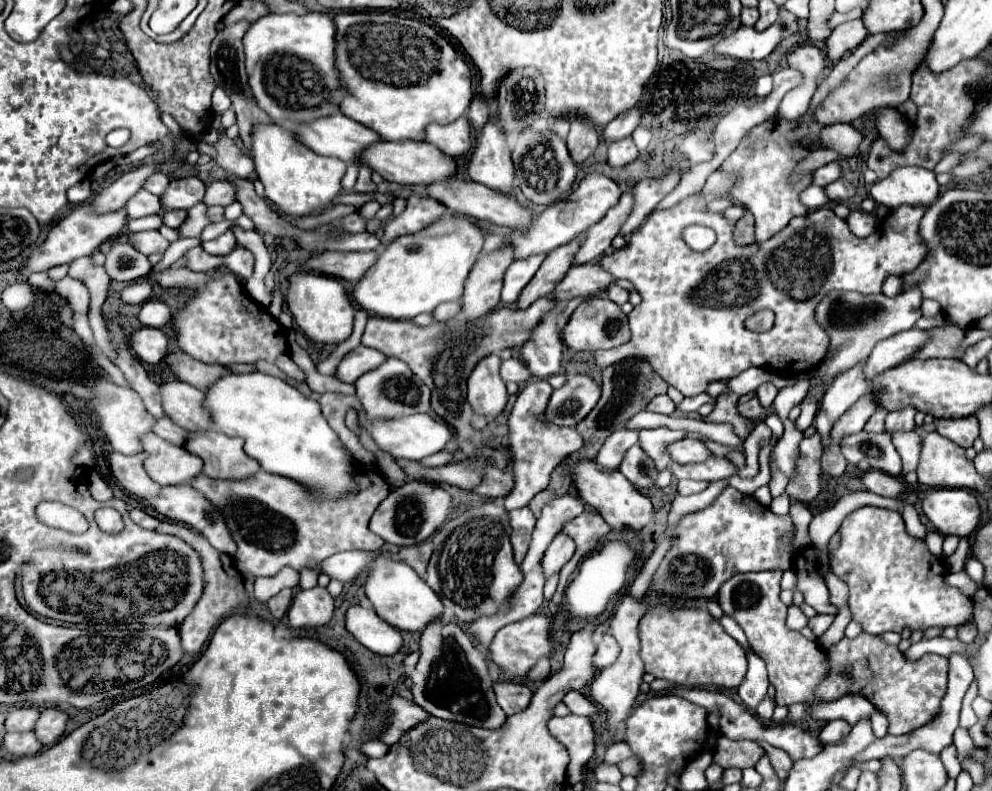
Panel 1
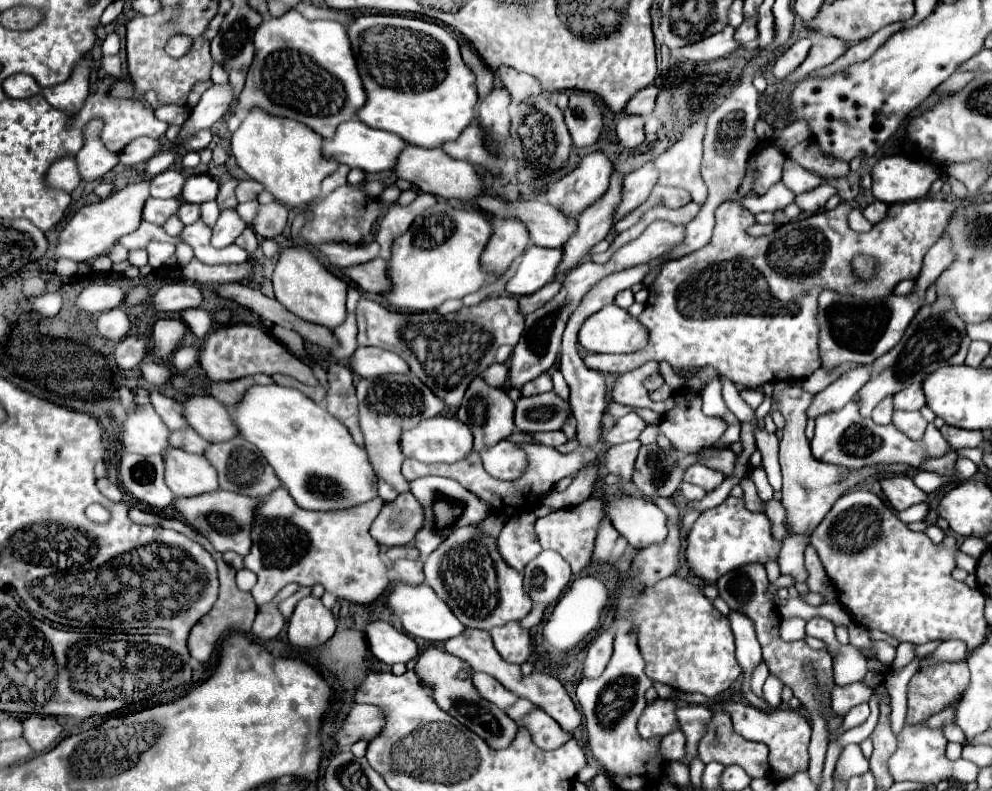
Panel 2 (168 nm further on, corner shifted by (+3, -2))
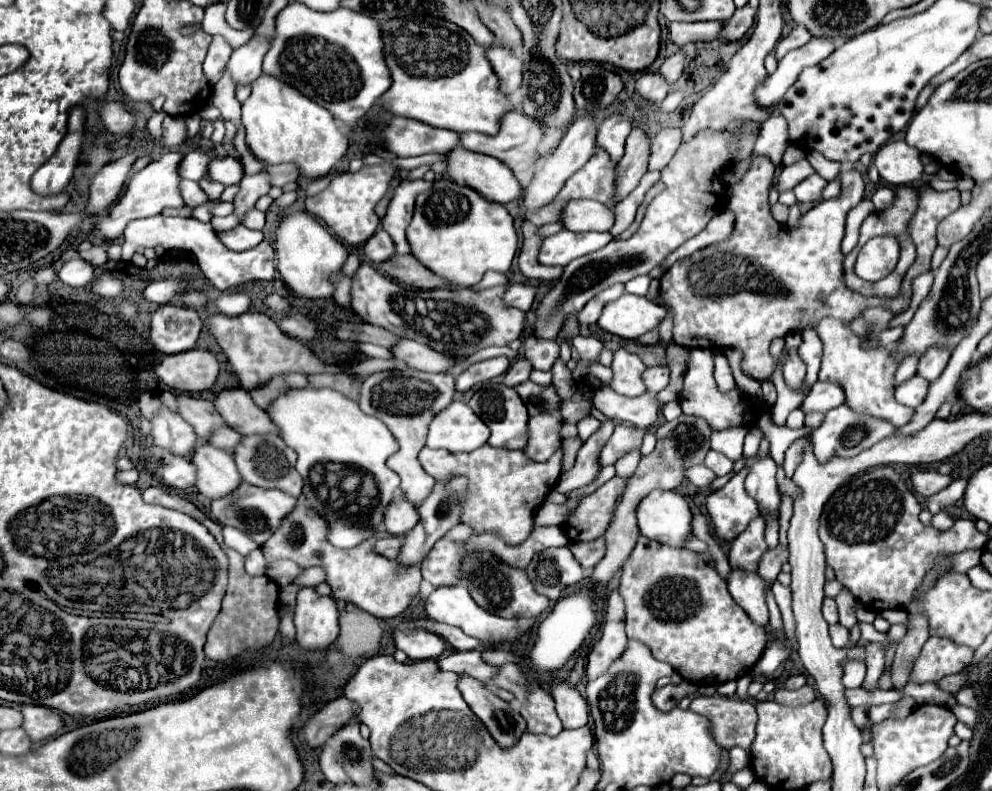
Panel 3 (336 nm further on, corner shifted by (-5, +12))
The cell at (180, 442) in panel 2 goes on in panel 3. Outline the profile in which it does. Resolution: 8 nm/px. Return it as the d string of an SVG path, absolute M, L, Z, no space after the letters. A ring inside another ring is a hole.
M223 427L223 429L219 429L219 431L215 431L211 435L209 443L215 445L215 447L221 447L223 451L233 453L235 451L235 445L239 445L239 439L243 439L243 437L237 431L233 431L231 427Z

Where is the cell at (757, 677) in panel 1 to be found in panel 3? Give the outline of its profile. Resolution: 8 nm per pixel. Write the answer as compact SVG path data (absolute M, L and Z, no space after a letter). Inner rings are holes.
M731 569L727 575L731 597L747 611L757 625L767 625L769 611L765 603L765 583L757 573L743 573L743 569Z

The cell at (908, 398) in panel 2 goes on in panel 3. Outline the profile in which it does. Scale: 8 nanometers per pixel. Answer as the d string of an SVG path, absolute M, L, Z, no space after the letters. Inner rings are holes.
M933 345L921 357L919 367L917 367L917 373L931 383L931 381L935 381L943 373L943 369L947 367L949 357L951 357L951 349L939 349L937 345Z

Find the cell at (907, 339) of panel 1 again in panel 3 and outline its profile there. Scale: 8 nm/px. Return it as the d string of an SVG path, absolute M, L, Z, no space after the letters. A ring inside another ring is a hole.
M817 381L811 391L807 393L803 405L801 405L801 411L807 415L807 413L813 413L813 411L819 411L819 413L827 413L839 405L845 403L845 393L843 389L837 385L837 383L823 383L823 381Z

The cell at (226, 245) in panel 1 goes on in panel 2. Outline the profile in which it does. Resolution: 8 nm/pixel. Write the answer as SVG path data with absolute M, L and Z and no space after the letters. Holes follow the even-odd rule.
M235 209L223 211L213 227L213 237L211 237L211 245L213 247L229 247L235 243L235 239L243 233L243 229L247 227L245 221L241 221L241 217L235 213Z

